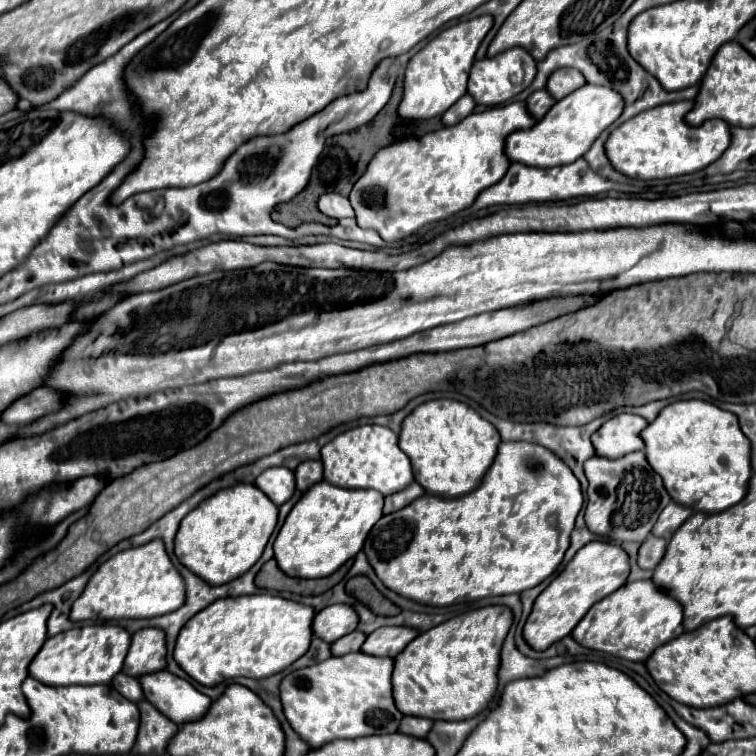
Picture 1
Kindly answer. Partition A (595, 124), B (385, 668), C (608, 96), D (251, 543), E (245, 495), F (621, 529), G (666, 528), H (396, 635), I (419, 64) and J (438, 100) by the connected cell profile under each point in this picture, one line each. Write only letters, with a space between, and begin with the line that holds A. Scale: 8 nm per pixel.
A C
B
D E
F
G
H
I J

